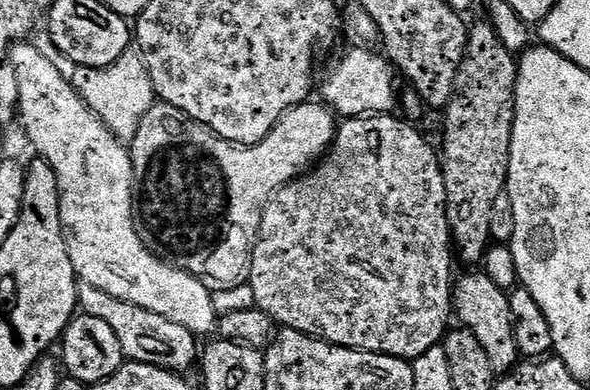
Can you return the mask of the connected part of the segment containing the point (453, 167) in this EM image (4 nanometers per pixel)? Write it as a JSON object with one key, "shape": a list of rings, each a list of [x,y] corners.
{"shape":[[[491,23],[484,25],[473,24],[468,31],[468,52],[464,55],[464,64],[461,65],[459,73],[456,74],[456,87],[454,96],[448,102],[448,108],[443,110],[444,117],[444,149],[442,148],[442,164],[444,167],[444,182],[448,192],[448,227],[452,231],[454,242],[454,253],[468,264],[468,267],[476,267],[484,260],[490,246],[493,244],[490,231],[490,215],[493,214],[494,201],[500,193],[505,192],[508,183],[508,168],[510,167],[510,143],[512,142],[512,128],[514,127],[514,115],[516,114],[516,67],[517,58],[502,43],[502,39],[496,34],[496,29]]]}

